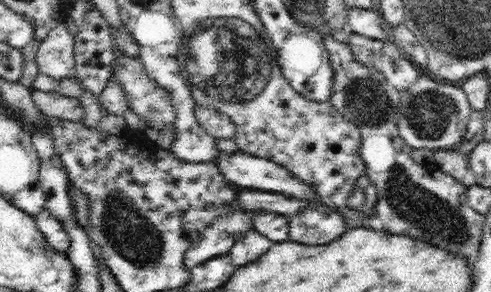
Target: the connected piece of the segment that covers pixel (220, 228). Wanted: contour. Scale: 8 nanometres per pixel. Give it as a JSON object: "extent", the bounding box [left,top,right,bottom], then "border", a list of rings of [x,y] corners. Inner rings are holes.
{"extent":[184,211,253,268],"border":[[[253,211],[230,212],[218,216],[200,236],[197,236],[184,255],[184,267],[195,268],[216,255],[229,254],[236,237],[253,228]]]}

